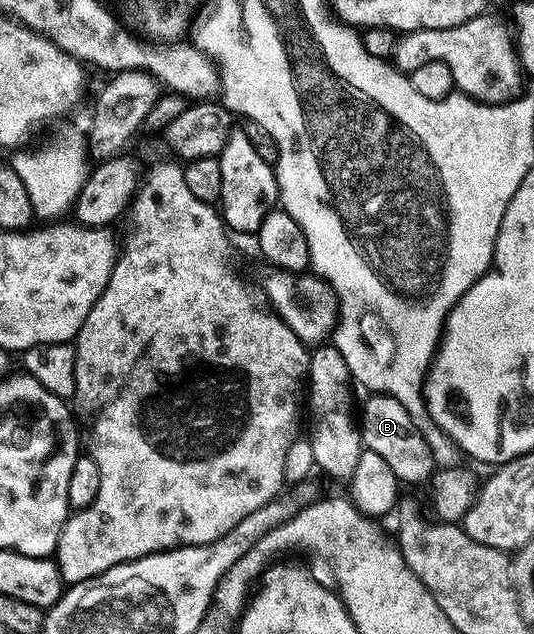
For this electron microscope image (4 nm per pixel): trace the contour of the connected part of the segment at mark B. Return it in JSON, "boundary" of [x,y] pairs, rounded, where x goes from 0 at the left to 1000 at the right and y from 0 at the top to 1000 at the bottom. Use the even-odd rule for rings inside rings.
{"boundary":[[[699,620],[689,625],[682,634],[682,648],[676,653],[672,648],[670,653],[670,677],[680,708],[708,713],[708,719],[715,719],[715,726],[723,726],[723,732],[730,732],[730,744],[738,744],[743,760],[751,763],[762,763],[762,760],[800,762],[807,756],[813,746],[813,724],[801,707],[801,696],[794,692],[794,683],[779,672],[768,650],[760,650],[760,644],[753,644],[747,631],[732,628],[727,621]]]}

